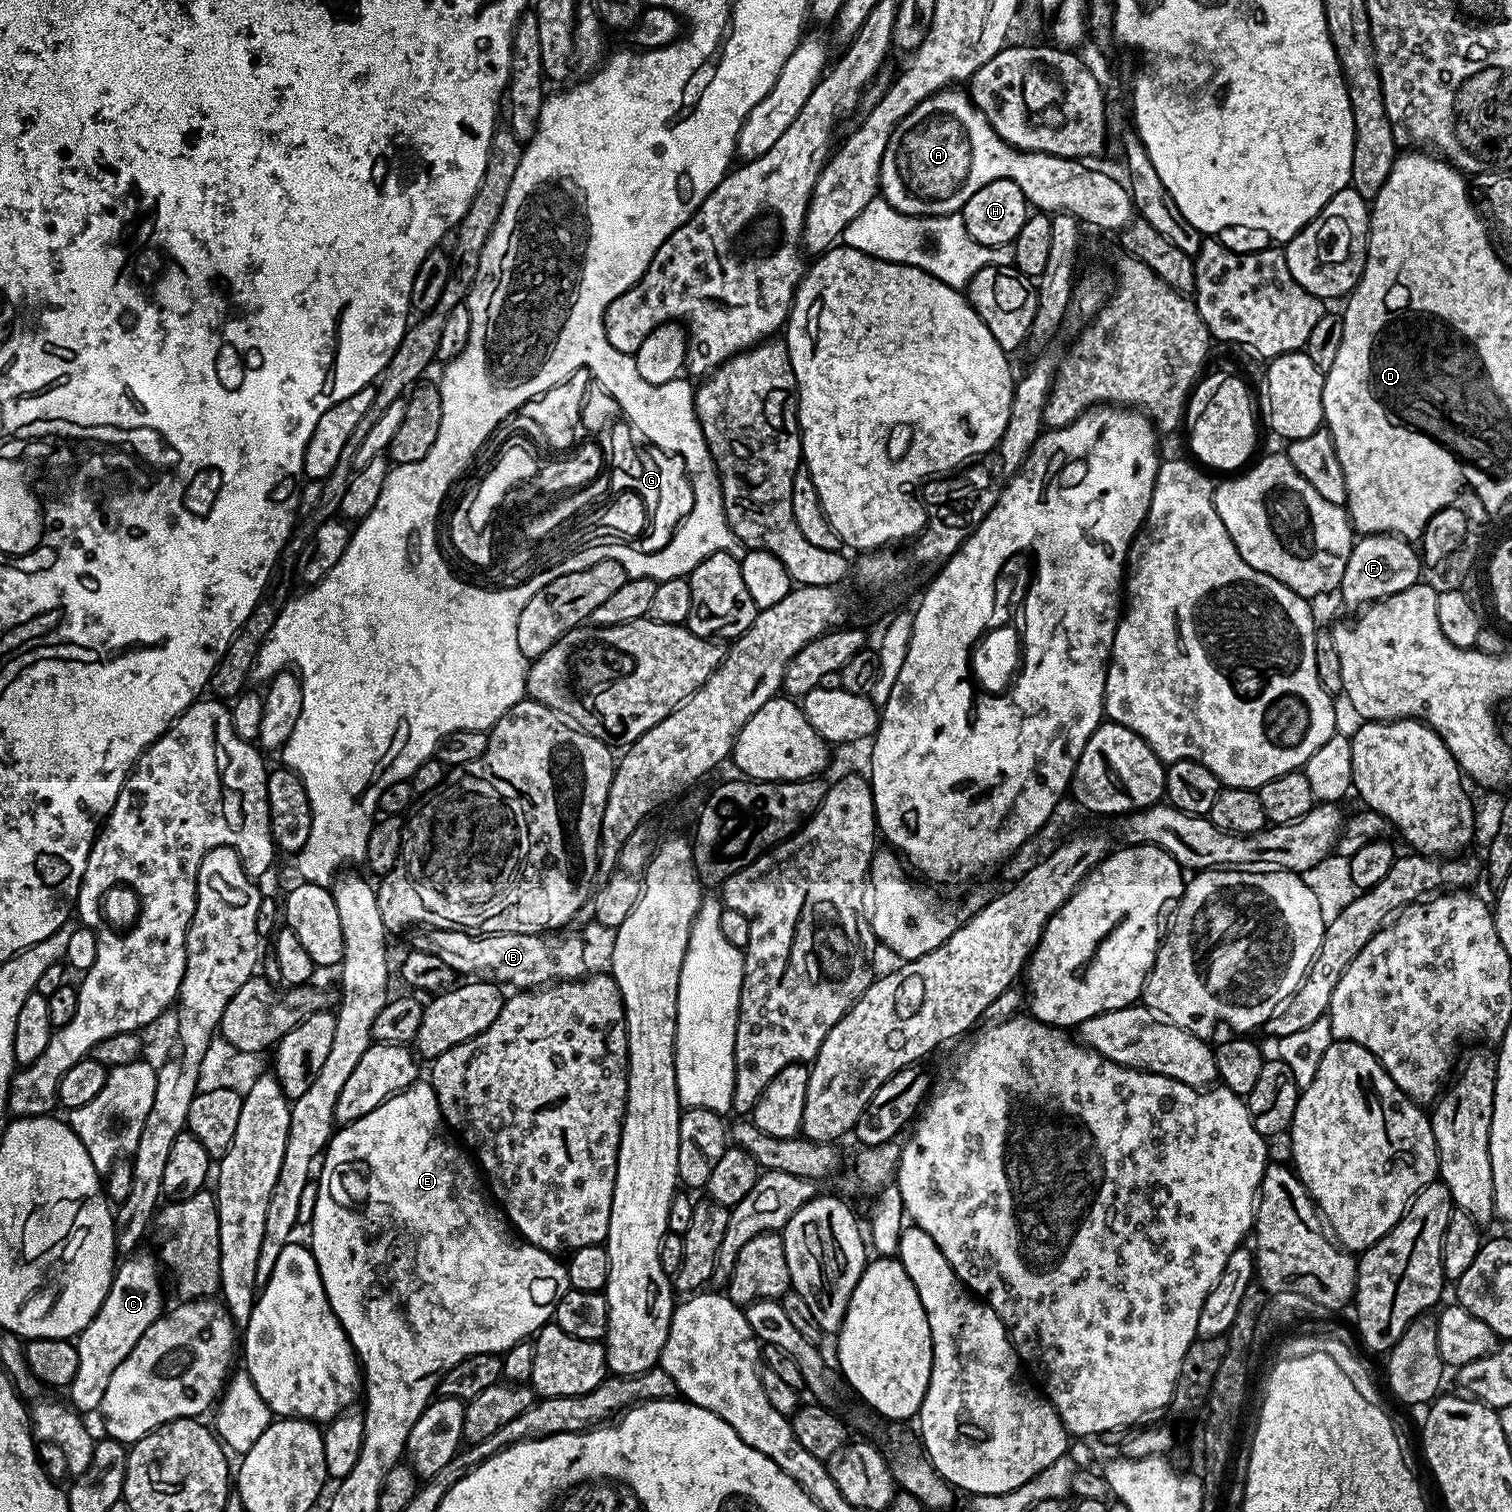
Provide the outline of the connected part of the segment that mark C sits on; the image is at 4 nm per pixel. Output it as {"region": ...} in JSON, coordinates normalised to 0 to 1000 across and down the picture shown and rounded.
{"region":[[[91,827],[79,834],[65,869],[62,869],[61,874],[50,884],[52,906],[49,909],[49,914],[44,919],[44,923],[47,931],[54,935],[63,935],[65,932],[70,917],[73,917],[73,909],[83,901],[83,896],[91,890],[91,885],[94,885],[94,882],[97,882],[97,880],[99,880],[101,874],[109,867],[104,831],[95,827]]]}

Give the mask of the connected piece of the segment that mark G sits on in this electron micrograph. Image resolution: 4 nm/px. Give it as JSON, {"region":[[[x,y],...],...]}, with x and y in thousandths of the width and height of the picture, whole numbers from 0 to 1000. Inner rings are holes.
{"region":[[[417,276],[414,276],[414,282],[403,282],[403,299],[406,307],[411,310],[411,325],[409,325],[409,331],[417,327],[421,328],[425,335],[425,358],[419,365],[423,368],[436,368],[435,361],[438,365],[438,360],[442,356],[443,348],[446,347],[446,356],[452,351],[452,347],[455,347],[454,344],[448,343],[455,336],[460,336],[460,332],[458,332],[460,328],[460,319],[456,312],[455,304],[452,304],[452,299],[434,294]],[[448,325],[454,327],[451,329],[451,336],[448,336],[450,328],[446,328]]]}

